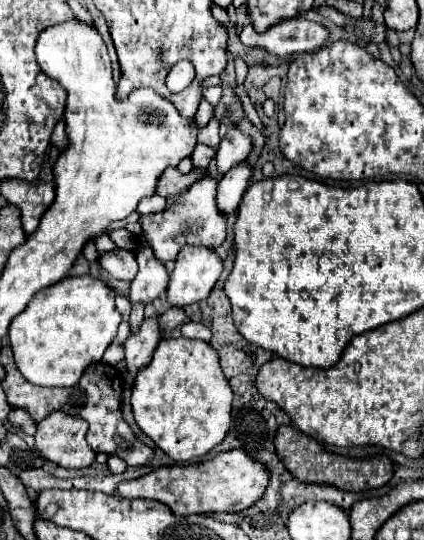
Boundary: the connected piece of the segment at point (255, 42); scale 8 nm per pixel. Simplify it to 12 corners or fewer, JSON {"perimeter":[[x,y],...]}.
{"perimeter":[[303,17],[283,19],[263,33],[241,31],[247,47],[279,59],[315,51],[329,31]]}

